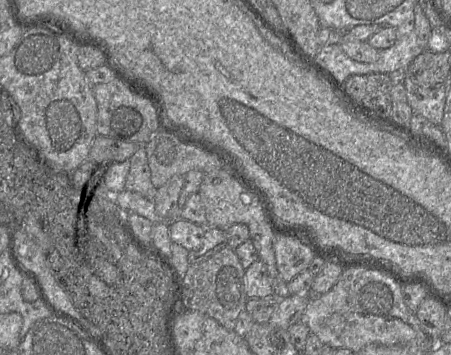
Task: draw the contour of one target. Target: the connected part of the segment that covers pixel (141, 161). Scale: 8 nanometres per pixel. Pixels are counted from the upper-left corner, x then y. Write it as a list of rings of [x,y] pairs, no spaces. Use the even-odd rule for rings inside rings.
[[[140,146],[128,160],[130,169],[125,180],[125,190],[136,192],[148,200],[153,200],[157,189],[150,180],[145,146]]]

